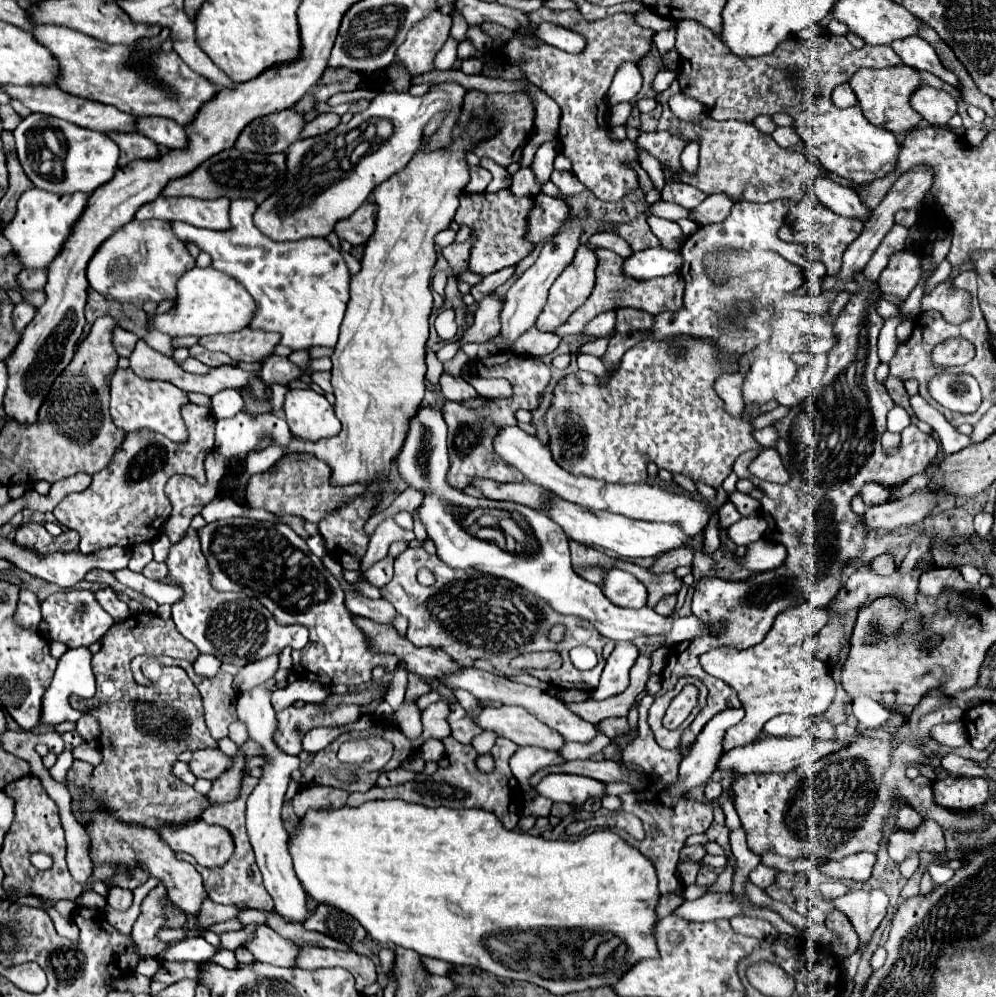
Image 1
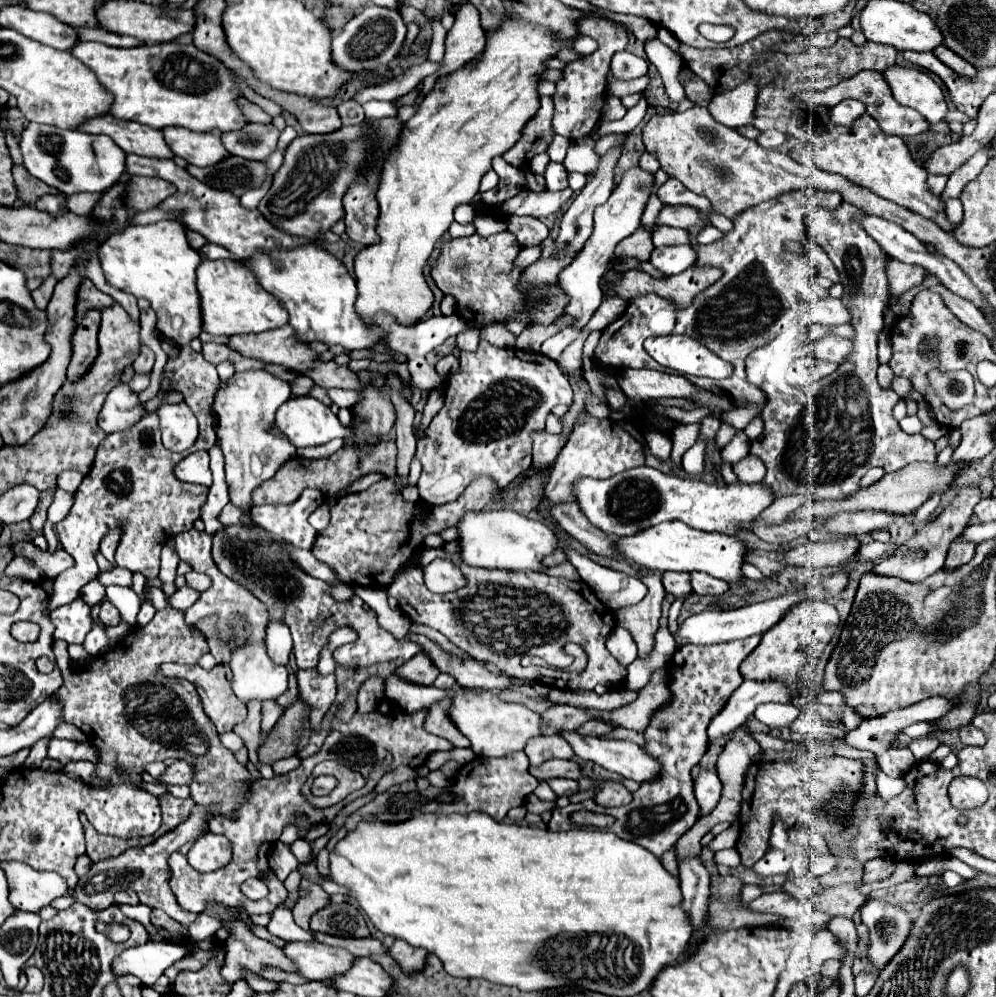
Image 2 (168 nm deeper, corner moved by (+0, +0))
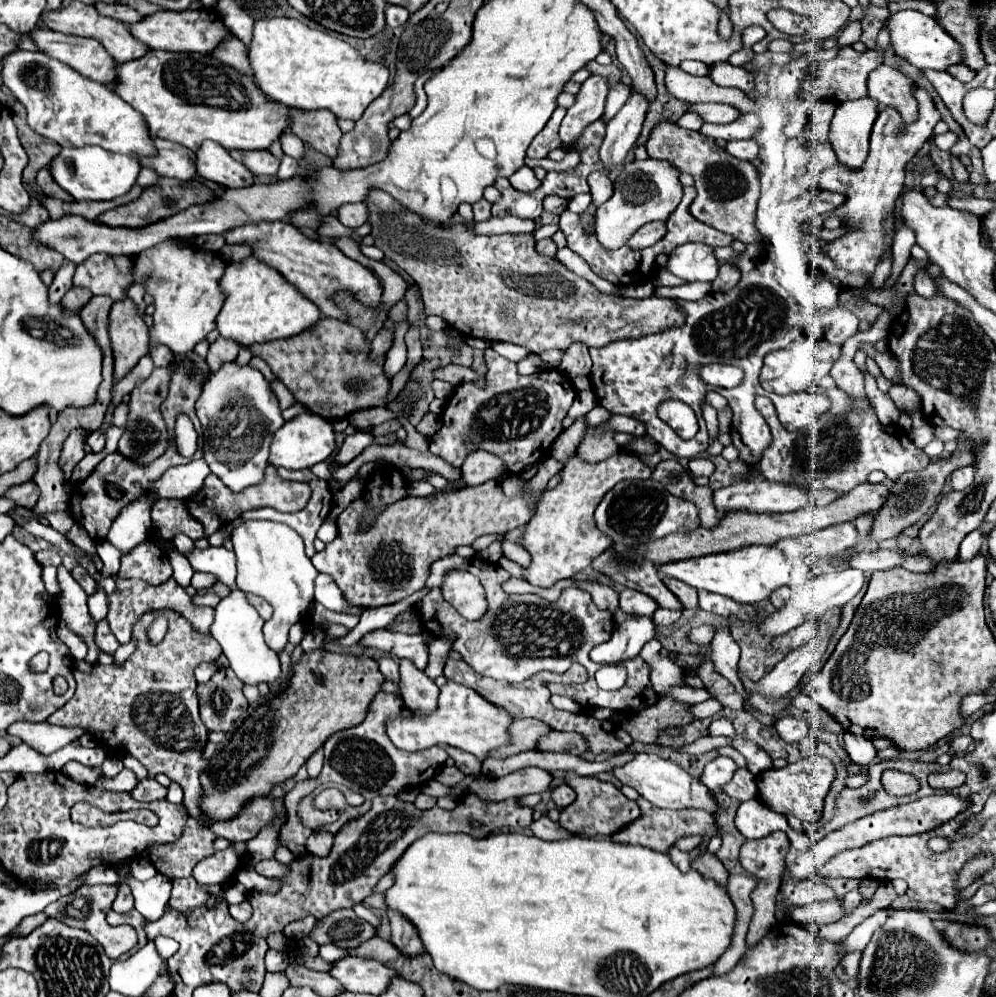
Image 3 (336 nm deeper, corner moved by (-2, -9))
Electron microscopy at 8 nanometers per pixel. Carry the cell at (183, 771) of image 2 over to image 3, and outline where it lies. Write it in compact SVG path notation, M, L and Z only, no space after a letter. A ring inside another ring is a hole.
M141 779L135 785L135 789L129 791L129 795L139 801L157 801L157 799L167 797L167 789L163 785L159 785L155 779Z

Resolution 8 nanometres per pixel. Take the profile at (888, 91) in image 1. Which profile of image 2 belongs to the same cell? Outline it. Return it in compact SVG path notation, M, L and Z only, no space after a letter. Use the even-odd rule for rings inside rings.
M863 70L839 84L835 84L833 88L829 90L823 90L823 92L817 92L817 90L809 90L809 92L803 92L801 94L803 102L807 104L825 104L825 106L835 106L839 104L841 100L845 98L855 98L859 102L865 104L867 112L877 120L879 128L883 134L895 134L895 136L917 136L921 132L925 132L929 128L929 124L925 122L925 118L921 118L919 112L913 112L913 110L907 110L905 106L897 104L897 100L893 98L891 94L891 88L883 76L883 72L877 72L877 70Z

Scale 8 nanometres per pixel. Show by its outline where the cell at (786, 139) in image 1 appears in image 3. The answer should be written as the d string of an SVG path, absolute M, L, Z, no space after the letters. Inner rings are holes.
M729 141L725 145L725 151L735 157L735 159L741 159L741 161L751 161L757 157L759 153L759 145L755 141Z

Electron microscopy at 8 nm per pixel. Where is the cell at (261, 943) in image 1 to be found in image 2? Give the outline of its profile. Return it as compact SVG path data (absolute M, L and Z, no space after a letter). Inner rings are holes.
M313 940L287 942L281 950L297 966L297 974L309 980L327 980L333 974L341 974L351 966L355 958L343 948L331 948Z

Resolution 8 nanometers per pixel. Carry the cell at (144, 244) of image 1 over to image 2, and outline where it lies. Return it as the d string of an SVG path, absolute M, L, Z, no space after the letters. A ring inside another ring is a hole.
M173 220L149 224L149 226L127 226L123 232L111 234L99 246L99 264L109 286L129 292L135 298L147 298L151 308L157 312L157 336L163 334L171 338L177 346L187 346L201 332L201 314L199 314L199 296L195 288L195 268L201 264L199 254L187 244L185 228Z

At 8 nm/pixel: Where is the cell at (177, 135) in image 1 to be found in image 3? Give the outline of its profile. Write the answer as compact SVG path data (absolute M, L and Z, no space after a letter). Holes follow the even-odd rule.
M205 141L197 151L197 171L209 181L233 189L251 187L255 183L255 175L243 163L235 161L227 149L211 141Z

